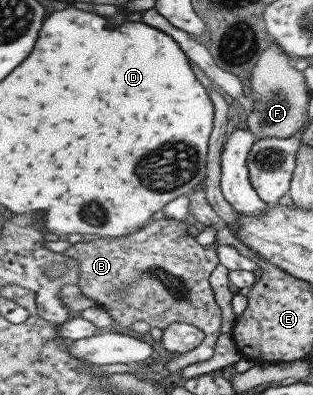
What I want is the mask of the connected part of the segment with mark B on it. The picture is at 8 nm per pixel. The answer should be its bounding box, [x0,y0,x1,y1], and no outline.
[64,219,221,372]

